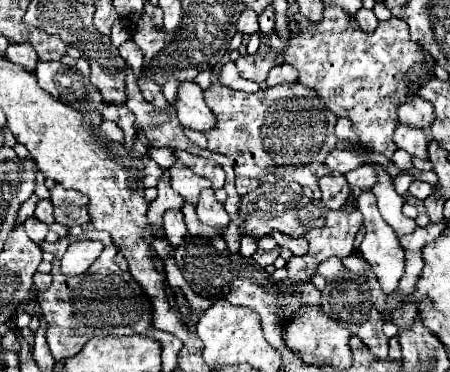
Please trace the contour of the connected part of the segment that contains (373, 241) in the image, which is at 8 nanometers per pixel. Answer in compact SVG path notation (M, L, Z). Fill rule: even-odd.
M361 192L361 196L357 198L357 208L359 208L359 212L363 214L363 226L365 226L365 230L367 230L367 232L365 232L365 238L363 238L361 246L359 246L359 252L361 252L361 256L363 256L367 262L371 262L373 272L375 272L375 276L377 276L377 280L379 280L383 292L385 292L385 294L391 294L391 292L397 288L399 278L403 276L403 268L405 268L403 248L401 248L399 238L397 238L397 234L393 232L393 228L381 218L381 214L379 214L379 210L377 210L377 198L373 196L373 192Z

